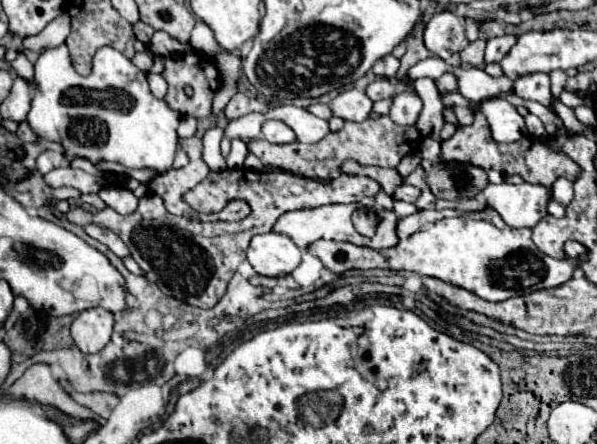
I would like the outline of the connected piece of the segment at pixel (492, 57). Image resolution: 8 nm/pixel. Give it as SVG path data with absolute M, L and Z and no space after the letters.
M501 35L489 39L485 49L485 63L499 63L515 43L517 43L515 35Z

